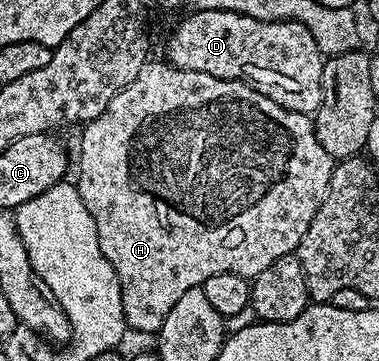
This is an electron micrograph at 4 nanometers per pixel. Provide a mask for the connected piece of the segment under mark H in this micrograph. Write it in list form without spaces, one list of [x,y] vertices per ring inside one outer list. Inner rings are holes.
[[[149,60],[145,62],[142,72],[138,72],[138,76],[134,76],[134,80],[130,80],[130,84],[126,84],[126,88],[122,88],[118,92],[118,96],[114,96],[114,100],[110,100],[110,104],[106,104],[106,108],[101,114],[87,123],[83,127],[84,130],[80,134],[80,182],[78,181],[78,189],[82,200],[86,204],[86,208],[90,212],[90,216],[94,220],[94,228],[98,232],[98,244],[102,248],[102,256],[106,256],[106,260],[110,260],[110,264],[114,268],[114,272],[118,276],[118,284],[122,292],[122,308],[124,309],[124,320],[129,327],[132,326],[136,330],[141,330],[149,336],[155,335],[162,328],[162,320],[166,320],[166,316],[170,312],[170,308],[174,308],[174,304],[178,304],[178,300],[188,290],[195,290],[203,287],[206,280],[210,280],[210,276],[218,276],[218,272],[234,272],[238,276],[246,279],[253,279],[262,272],[262,268],[270,268],[270,264],[274,264],[274,260],[278,260],[278,256],[286,256],[293,253],[299,246],[302,236],[306,236],[306,228],[310,228],[310,220],[314,220],[317,208],[322,204],[322,200],[328,195],[328,185],[330,184],[330,176],[334,159],[326,152],[326,148],[322,148],[322,144],[318,144],[318,136],[313,119],[302,112],[294,112],[282,108],[282,104],[274,104],[274,100],[270,100],[266,96],[262,96],[262,92],[258,92],[255,86],[249,86],[246,82],[235,82],[234,80],[226,80],[218,76],[210,76],[206,72],[190,72],[183,70],[177,66],[173,66],[167,60],[155,62]]]

